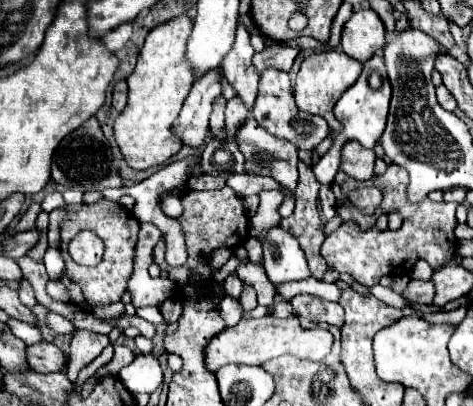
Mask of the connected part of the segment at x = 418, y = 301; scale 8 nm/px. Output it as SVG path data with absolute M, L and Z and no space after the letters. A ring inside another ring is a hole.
M409 281L407 289L401 293L405 299L409 299L413 305L433 305L435 299L435 283L431 281Z

